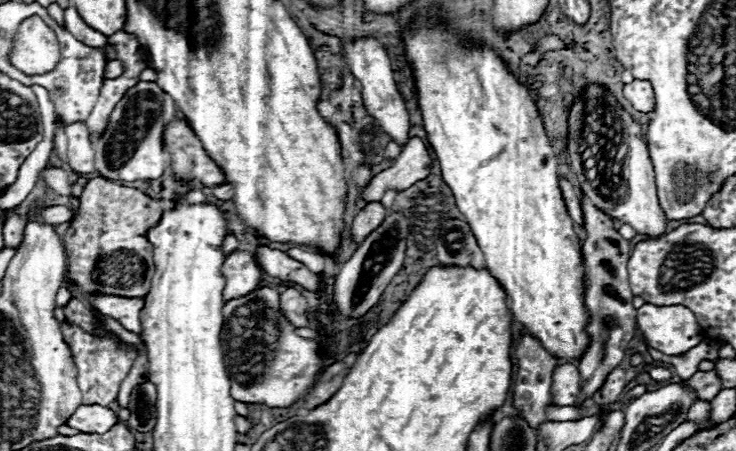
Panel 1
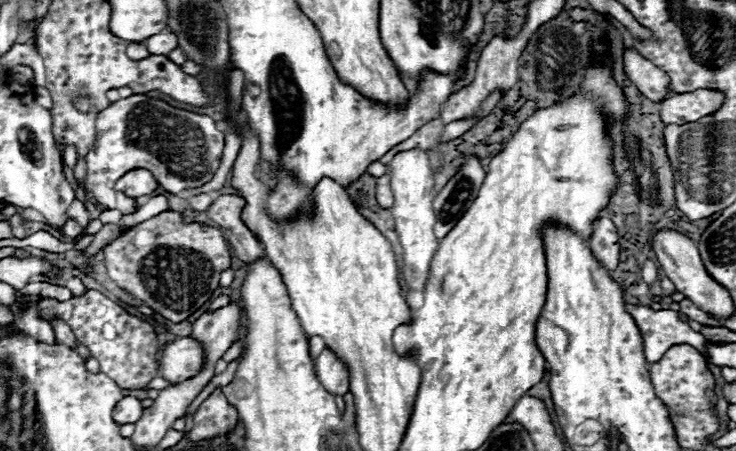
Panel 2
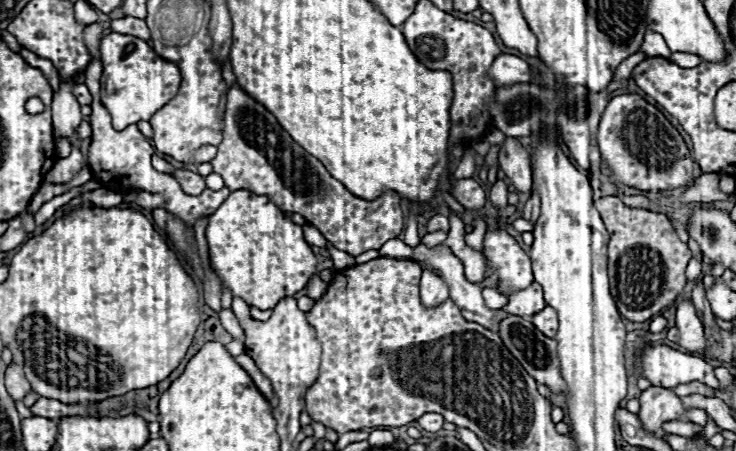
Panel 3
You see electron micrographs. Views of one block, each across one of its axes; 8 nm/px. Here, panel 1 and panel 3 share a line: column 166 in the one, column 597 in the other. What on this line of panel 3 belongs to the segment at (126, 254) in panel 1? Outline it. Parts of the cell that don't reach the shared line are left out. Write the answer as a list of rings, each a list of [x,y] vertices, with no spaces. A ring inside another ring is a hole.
[[[602,196],[596,208],[610,232],[608,242],[608,276],[610,292],[624,318],[630,322],[646,322],[674,304],[686,286],[686,266],[692,252],[680,242],[670,220],[644,208],[630,208],[618,196]]]

